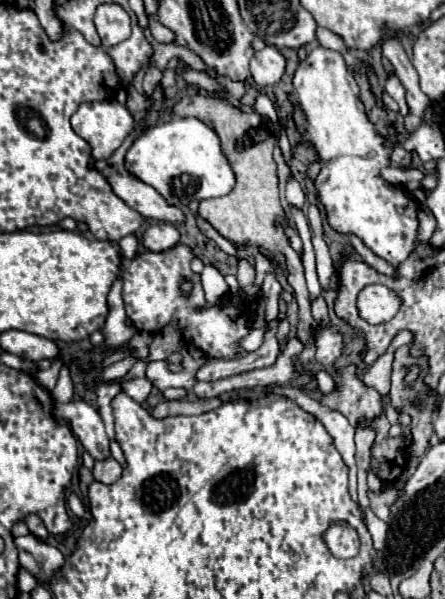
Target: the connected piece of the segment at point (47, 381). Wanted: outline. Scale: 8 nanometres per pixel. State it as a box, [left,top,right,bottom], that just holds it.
[35,358,63,390]

